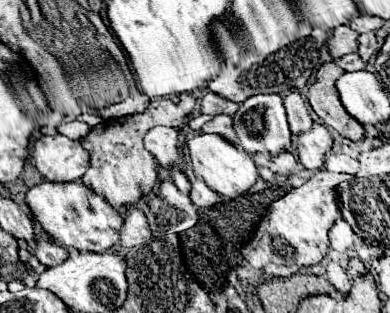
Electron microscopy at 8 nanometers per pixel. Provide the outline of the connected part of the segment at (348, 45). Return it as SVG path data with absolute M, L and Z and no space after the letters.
M340 25L334 29L332 37L328 39L328 49L334 59L354 53L358 49L358 33L352 31L348 25Z

